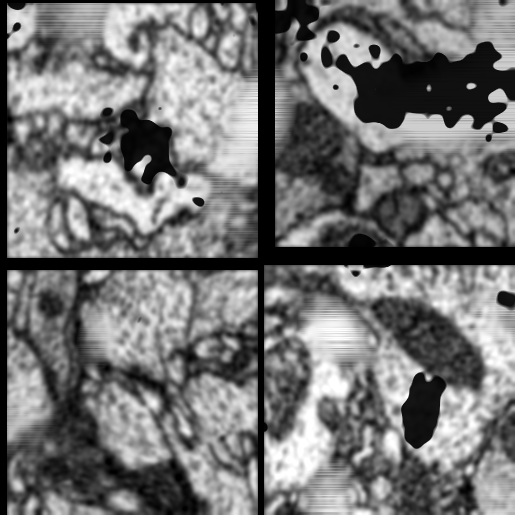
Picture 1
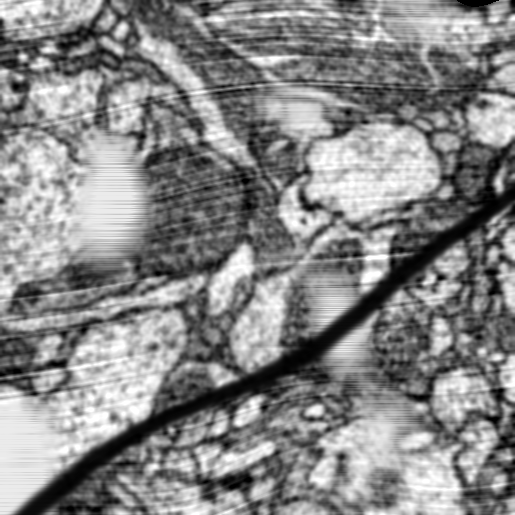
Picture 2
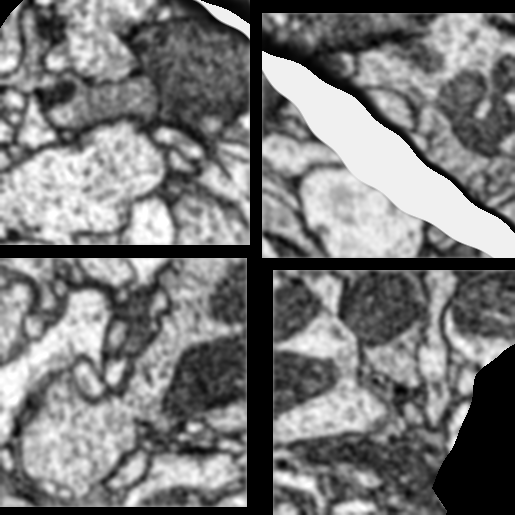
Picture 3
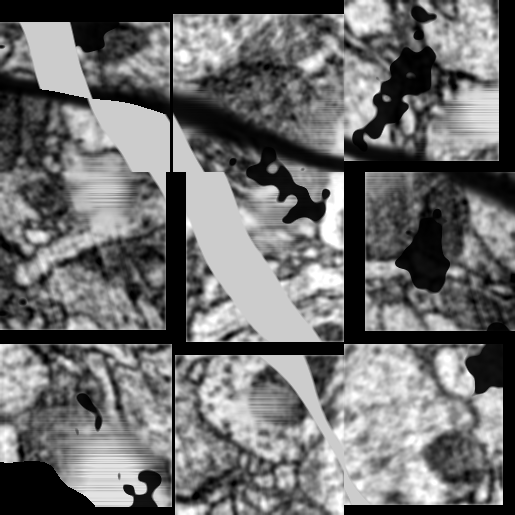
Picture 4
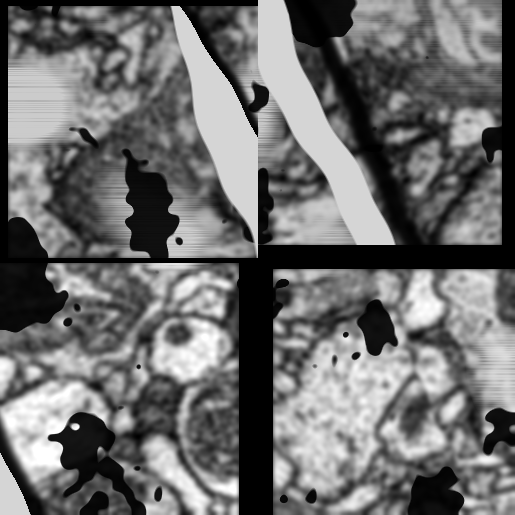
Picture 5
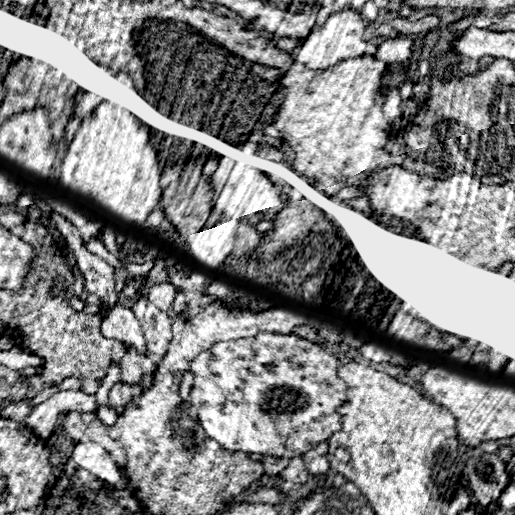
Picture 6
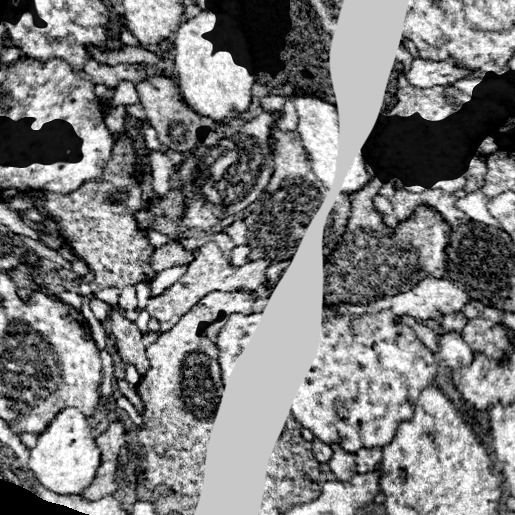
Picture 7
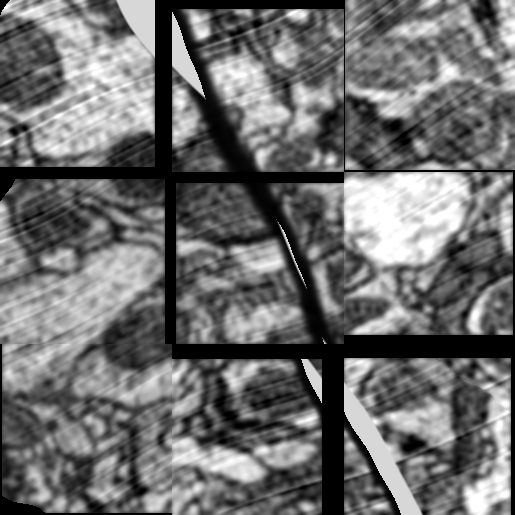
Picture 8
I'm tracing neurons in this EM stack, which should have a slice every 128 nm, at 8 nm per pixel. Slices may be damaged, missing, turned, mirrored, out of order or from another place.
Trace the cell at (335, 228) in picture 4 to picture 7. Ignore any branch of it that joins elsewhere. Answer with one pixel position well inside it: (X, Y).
(320, 132)

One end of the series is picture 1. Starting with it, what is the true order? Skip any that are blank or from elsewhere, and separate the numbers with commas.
1, 3, 5, 2, 8, 4, 6, 7

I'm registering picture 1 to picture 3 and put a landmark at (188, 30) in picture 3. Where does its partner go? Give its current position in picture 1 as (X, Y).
(105, 425)

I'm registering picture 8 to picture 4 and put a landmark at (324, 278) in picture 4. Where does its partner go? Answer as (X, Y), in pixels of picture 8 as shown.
(234, 297)

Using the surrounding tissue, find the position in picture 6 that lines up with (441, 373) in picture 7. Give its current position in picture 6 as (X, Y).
(362, 365)

